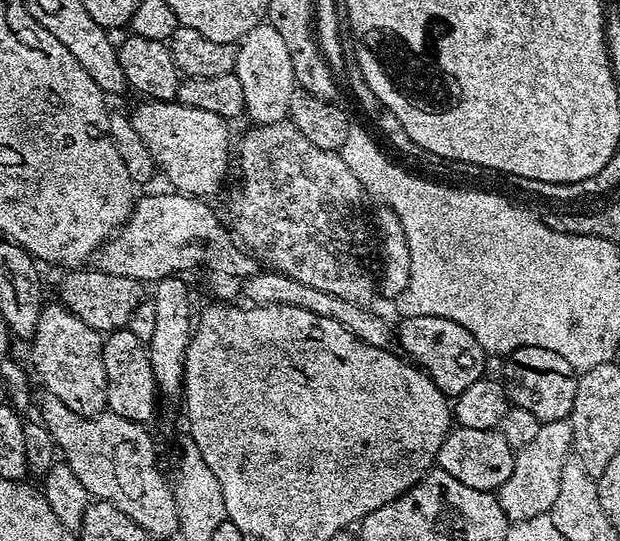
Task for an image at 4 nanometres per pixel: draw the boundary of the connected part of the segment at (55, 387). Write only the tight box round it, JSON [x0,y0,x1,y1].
[29,302,107,416]

